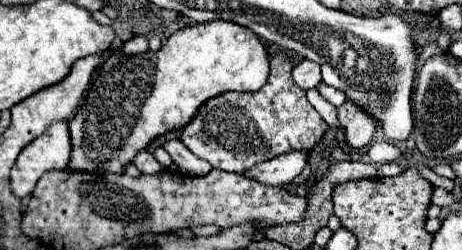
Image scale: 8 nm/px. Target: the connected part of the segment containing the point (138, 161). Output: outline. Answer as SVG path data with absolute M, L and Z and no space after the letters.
M147 150L139 152L139 154L133 158L133 164L135 164L143 174L155 174L155 172L161 172L161 170L163 170L163 166L161 166L161 164L153 158L153 154L147 152Z

